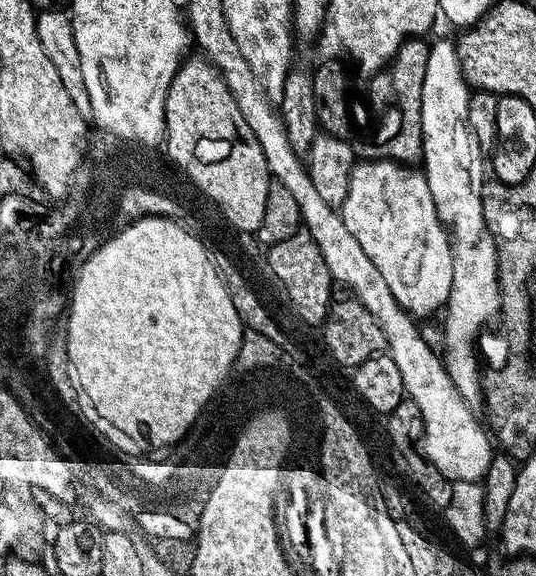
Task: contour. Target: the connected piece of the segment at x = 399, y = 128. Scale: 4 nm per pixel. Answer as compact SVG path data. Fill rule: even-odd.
M426 39L405 41L392 60L369 78L370 93L378 104L378 126L374 129L374 138L360 149L363 158L397 161L408 166L421 162L420 95L424 95L424 75L428 68L430 46L431 42Z

